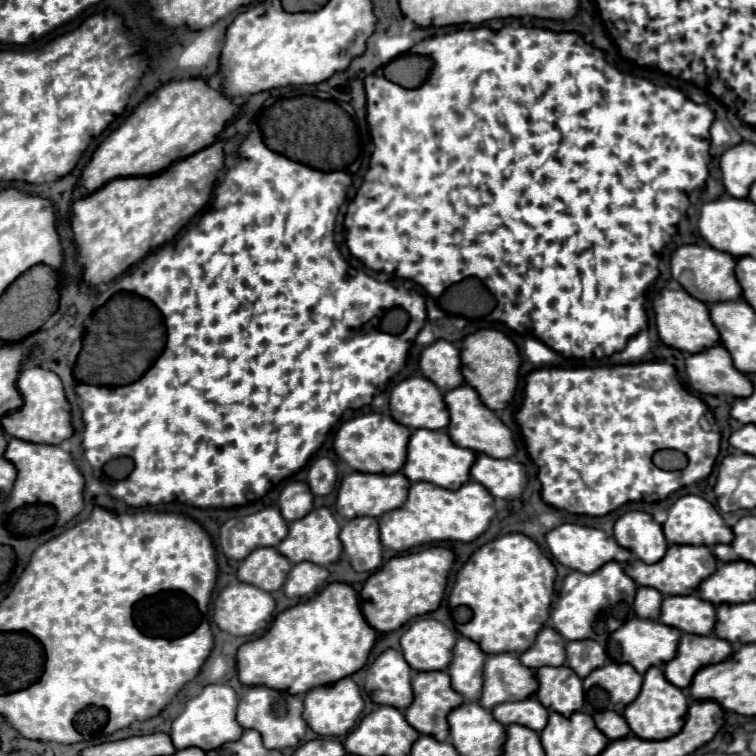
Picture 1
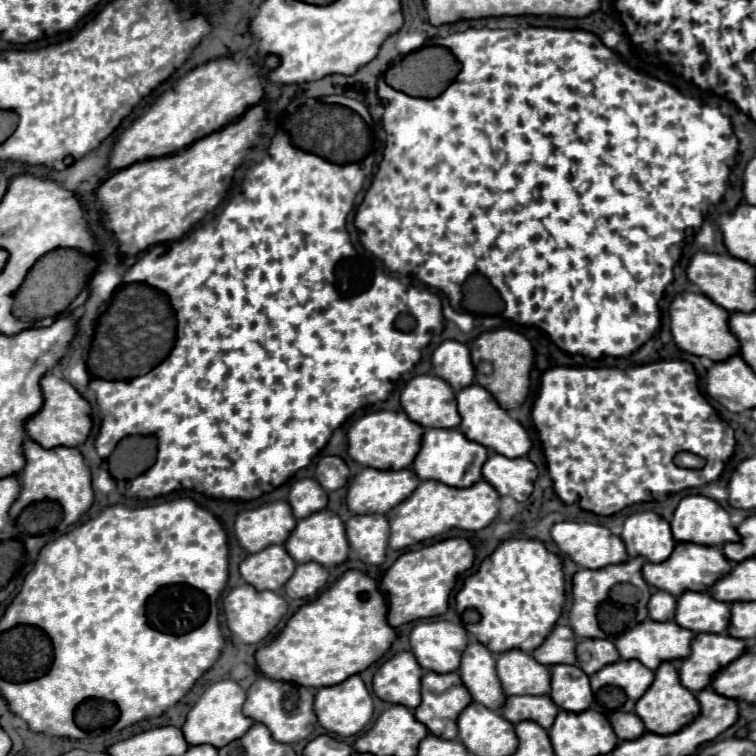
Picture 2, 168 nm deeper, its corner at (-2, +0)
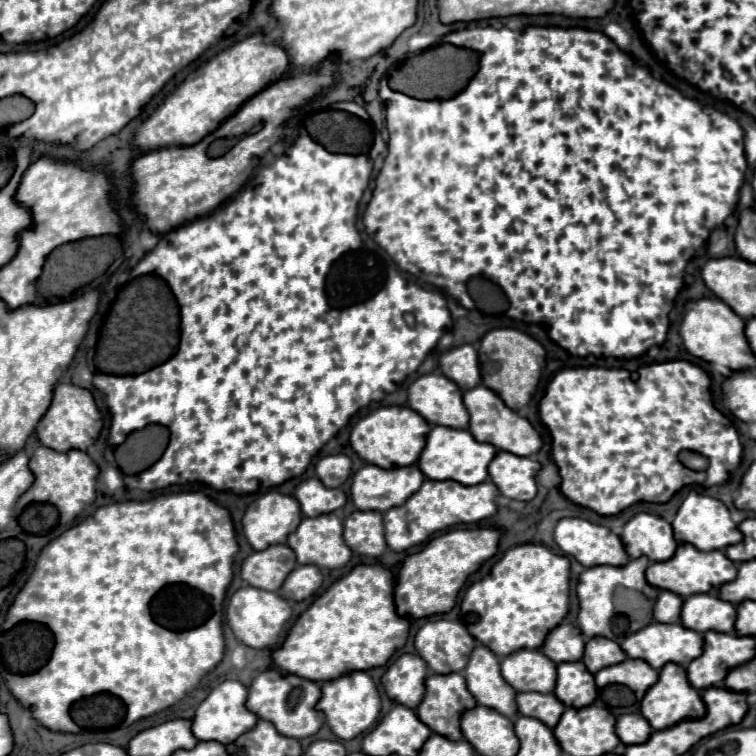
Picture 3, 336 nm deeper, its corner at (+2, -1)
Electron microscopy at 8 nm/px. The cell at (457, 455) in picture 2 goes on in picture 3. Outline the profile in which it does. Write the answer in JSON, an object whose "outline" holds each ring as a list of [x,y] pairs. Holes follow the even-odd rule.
{"outline":[[[434,427],[428,433],[426,447],[420,455],[418,467],[428,479],[444,481],[452,479],[462,485],[478,485],[488,479],[488,465],[496,455],[496,447],[488,443],[480,443],[468,429],[452,429],[452,427]]]}

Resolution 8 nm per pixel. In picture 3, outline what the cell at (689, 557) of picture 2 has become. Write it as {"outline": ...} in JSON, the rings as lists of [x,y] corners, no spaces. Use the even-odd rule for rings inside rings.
{"outline":[[[680,545],[674,553],[672,559],[668,561],[660,561],[660,563],[650,563],[650,567],[646,569],[646,579],[650,585],[658,587],[658,589],[666,589],[672,591],[680,597],[688,597],[688,595],[696,595],[696,593],[710,593],[712,589],[718,589],[724,583],[730,583],[738,573],[738,567],[734,561],[730,561],[726,557],[726,553],[722,551],[712,551],[712,553],[700,553],[694,545]]]}

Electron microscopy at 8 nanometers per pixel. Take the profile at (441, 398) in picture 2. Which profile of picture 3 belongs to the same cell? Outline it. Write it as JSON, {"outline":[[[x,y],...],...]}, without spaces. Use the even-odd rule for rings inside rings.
{"outline":[[[420,375],[408,389],[408,403],[430,425],[468,427],[470,415],[462,403],[462,389],[444,375]]]}

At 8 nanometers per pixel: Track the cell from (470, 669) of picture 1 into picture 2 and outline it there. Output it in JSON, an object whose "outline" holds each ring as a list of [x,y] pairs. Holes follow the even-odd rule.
{"outline":[[[472,640],[466,646],[458,674],[464,680],[464,686],[472,694],[474,702],[484,704],[492,710],[502,708],[506,696],[496,676],[496,660],[494,654],[488,652],[488,648],[484,648],[484,644]]]}

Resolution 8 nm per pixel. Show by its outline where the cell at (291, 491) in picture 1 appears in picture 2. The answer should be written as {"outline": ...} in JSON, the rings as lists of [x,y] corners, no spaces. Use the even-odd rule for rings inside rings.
{"outline":[[[304,478],[292,484],[290,494],[288,494],[288,502],[292,506],[292,514],[296,520],[310,516],[312,512],[318,512],[320,508],[326,508],[326,492],[320,488],[320,484],[316,484],[316,480]]]}

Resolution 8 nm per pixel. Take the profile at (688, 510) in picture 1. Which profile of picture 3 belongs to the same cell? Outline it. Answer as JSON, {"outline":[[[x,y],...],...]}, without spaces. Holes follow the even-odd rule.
{"outline":[[[694,491],[680,505],[672,527],[674,527],[674,537],[678,543],[690,543],[700,551],[726,549],[728,545],[742,541],[742,533],[740,533],[738,525],[730,519],[730,511],[726,509],[726,505],[714,497],[698,495]]]}

